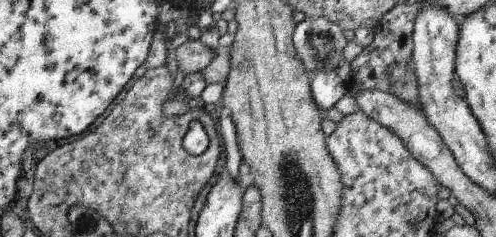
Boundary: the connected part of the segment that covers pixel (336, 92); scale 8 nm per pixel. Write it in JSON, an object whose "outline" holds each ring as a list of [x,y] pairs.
{"outline":[[[320,69],[315,73],[312,84],[314,101],[325,111],[347,92],[347,86],[337,75],[337,69]]]}

